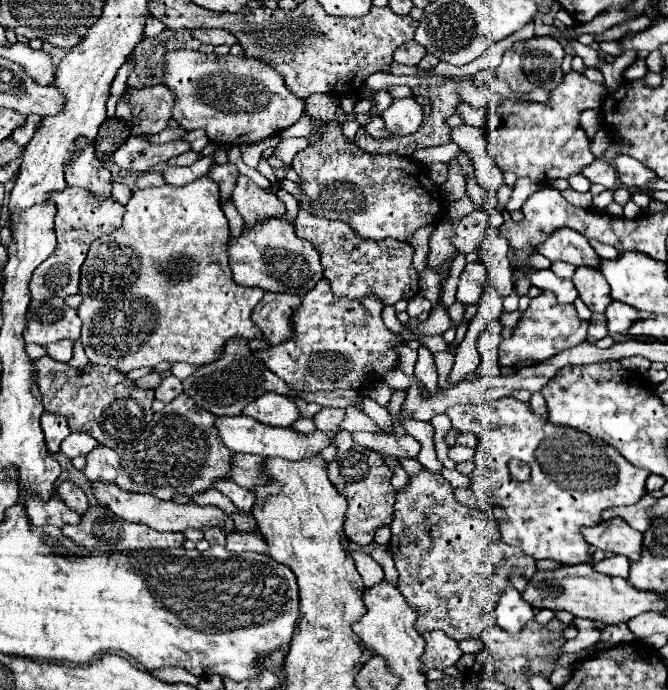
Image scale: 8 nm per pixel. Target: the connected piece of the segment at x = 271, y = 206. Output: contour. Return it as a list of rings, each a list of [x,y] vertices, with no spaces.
[[[239,176],[231,200],[237,206],[239,214],[243,216],[243,224],[247,228],[253,228],[261,220],[285,216],[285,204],[279,202],[275,194],[259,188],[247,176]]]

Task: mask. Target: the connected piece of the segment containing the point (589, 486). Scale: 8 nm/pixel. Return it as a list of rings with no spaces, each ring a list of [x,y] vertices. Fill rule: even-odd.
[[[501,398],[479,406],[453,406],[445,414],[451,418],[453,428],[461,432],[471,432],[479,438],[479,448],[473,460],[475,470],[469,476],[471,488],[477,492],[483,490],[487,498],[491,494],[495,496],[493,516],[499,522],[503,542],[509,546],[523,548],[523,552],[527,552],[533,558],[551,558],[565,564],[587,562],[589,544],[583,544],[583,540],[579,540],[579,528],[583,528],[583,524],[599,524],[599,514],[605,508],[635,504],[645,494],[645,480],[649,476],[647,470],[631,466],[629,460],[623,458],[623,454],[615,452],[615,448],[611,448],[603,440],[575,432],[573,428],[567,428],[563,424],[553,424],[545,418],[537,418],[531,406],[525,402],[519,402],[515,398]],[[511,458],[519,458],[529,464],[529,480],[517,482],[511,478],[507,468]]]

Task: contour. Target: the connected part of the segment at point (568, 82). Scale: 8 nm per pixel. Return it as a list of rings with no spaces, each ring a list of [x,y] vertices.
[[[565,74],[563,82],[549,94],[547,102],[499,100],[495,114],[501,118],[501,126],[487,136],[489,156],[499,168],[541,184],[551,184],[557,178],[579,174],[595,160],[589,150],[587,134],[579,124],[579,114],[587,108],[599,108],[605,94],[607,90],[601,82],[591,82],[583,74]]]

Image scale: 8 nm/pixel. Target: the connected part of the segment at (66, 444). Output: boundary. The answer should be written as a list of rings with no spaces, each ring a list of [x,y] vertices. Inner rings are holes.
[[[69,434],[63,442],[61,442],[61,452],[67,456],[67,458],[75,458],[75,456],[81,456],[81,454],[89,454],[93,448],[95,448],[95,440],[91,440],[91,436],[83,436],[83,434]]]

